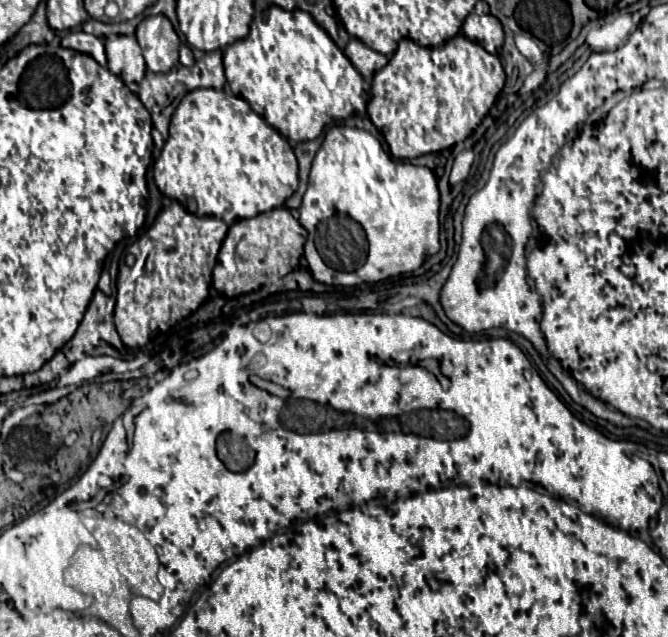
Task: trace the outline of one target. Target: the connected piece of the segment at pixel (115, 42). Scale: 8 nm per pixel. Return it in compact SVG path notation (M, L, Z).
M112 36L106 40L108 70L126 86L138 84L146 74L142 50L134 36Z

